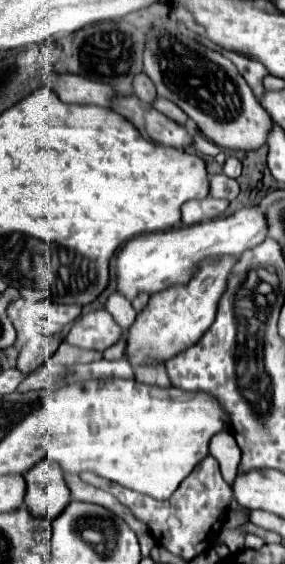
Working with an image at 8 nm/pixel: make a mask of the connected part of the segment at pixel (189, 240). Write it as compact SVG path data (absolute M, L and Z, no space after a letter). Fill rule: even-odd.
M245 207L229 217L179 227L161 233L143 233L129 239L115 259L115 291L133 301L137 295L153 295L171 287L173 283L185 283L197 265L207 257L241 255L243 251L257 247L265 241L265 215L257 207Z

